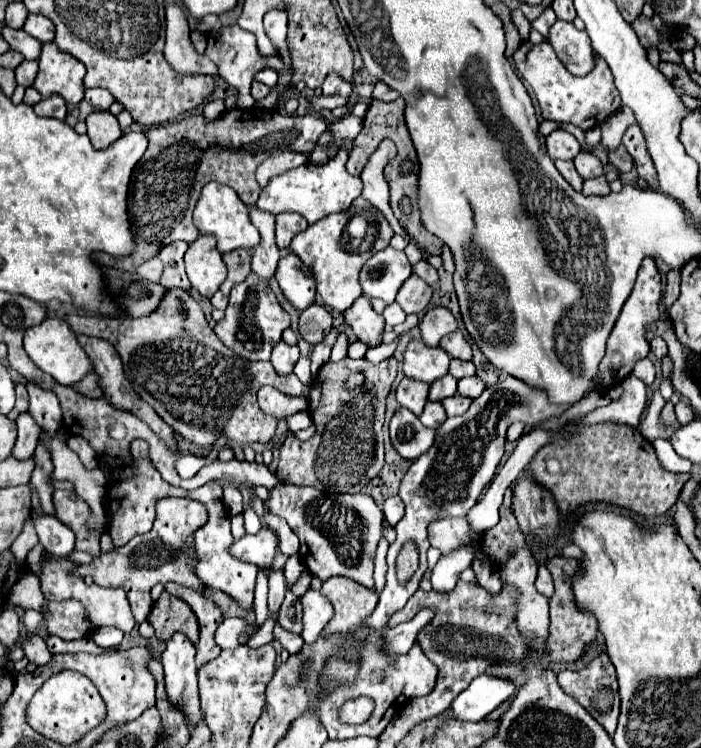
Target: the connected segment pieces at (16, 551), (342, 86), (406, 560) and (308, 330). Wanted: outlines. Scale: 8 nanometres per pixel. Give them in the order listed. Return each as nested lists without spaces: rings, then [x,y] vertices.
[[[27,519],[25,521],[25,525],[23,525],[23,531],[21,531],[21,535],[15,539],[15,543],[11,545],[11,551],[13,551],[13,555],[19,559],[19,561],[23,561],[25,557],[27,557],[27,553],[37,545],[37,533],[35,533],[35,527],[33,527],[33,521],[31,519]]]
[[[331,73],[323,81],[321,89],[323,89],[323,95],[345,95],[345,97],[349,97],[351,95],[351,89],[353,89],[353,83],[351,81],[343,81],[341,75]]]
[[[405,543],[403,549],[397,555],[397,581],[407,583],[411,575],[417,571],[417,561],[419,561],[419,551],[415,543]]]
[[[317,303],[309,305],[299,317],[299,333],[311,345],[321,343],[323,337],[329,335],[331,327],[333,327],[331,313],[323,305],[317,305]]]

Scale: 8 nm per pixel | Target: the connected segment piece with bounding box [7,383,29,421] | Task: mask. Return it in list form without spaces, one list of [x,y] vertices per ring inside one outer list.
[[[17,385],[15,387],[15,393],[17,393],[17,403],[15,403],[15,407],[13,407],[13,411],[7,415],[9,419],[17,419],[17,415],[21,413],[21,411],[27,411],[29,409],[29,395],[27,395],[27,389],[25,389],[25,385]]]

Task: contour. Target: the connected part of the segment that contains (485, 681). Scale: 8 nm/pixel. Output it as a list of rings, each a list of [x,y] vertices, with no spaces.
[[[483,673],[475,677],[471,685],[451,703],[451,717],[463,721],[481,721],[503,701],[507,701],[515,689],[517,687],[513,681]]]

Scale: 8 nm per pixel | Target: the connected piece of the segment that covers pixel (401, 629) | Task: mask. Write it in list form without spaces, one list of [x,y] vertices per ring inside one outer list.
[[[423,609],[419,611],[411,621],[401,623],[393,629],[387,629],[387,637],[385,637],[385,649],[389,655],[405,655],[411,645],[415,643],[419,631],[431,623],[431,619],[435,617],[433,609]]]

